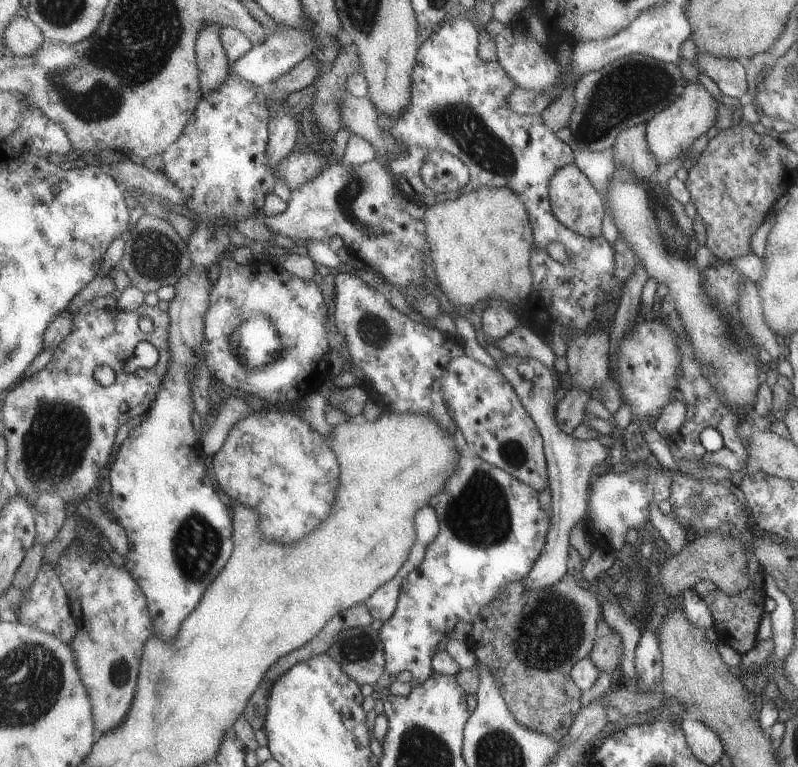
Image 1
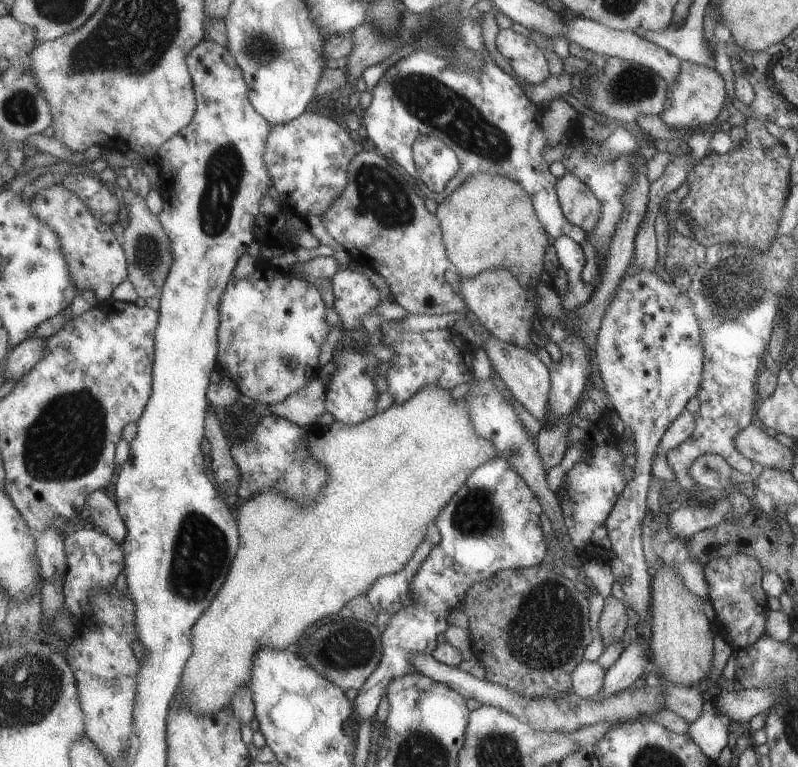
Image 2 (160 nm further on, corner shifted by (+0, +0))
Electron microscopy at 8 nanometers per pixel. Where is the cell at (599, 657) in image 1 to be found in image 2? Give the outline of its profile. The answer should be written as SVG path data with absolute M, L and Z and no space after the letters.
M608 593L604 594L603 610L597 622L596 634L601 636L603 647L619 640L624 633L627 624L626 608L621 601L616 600Z

